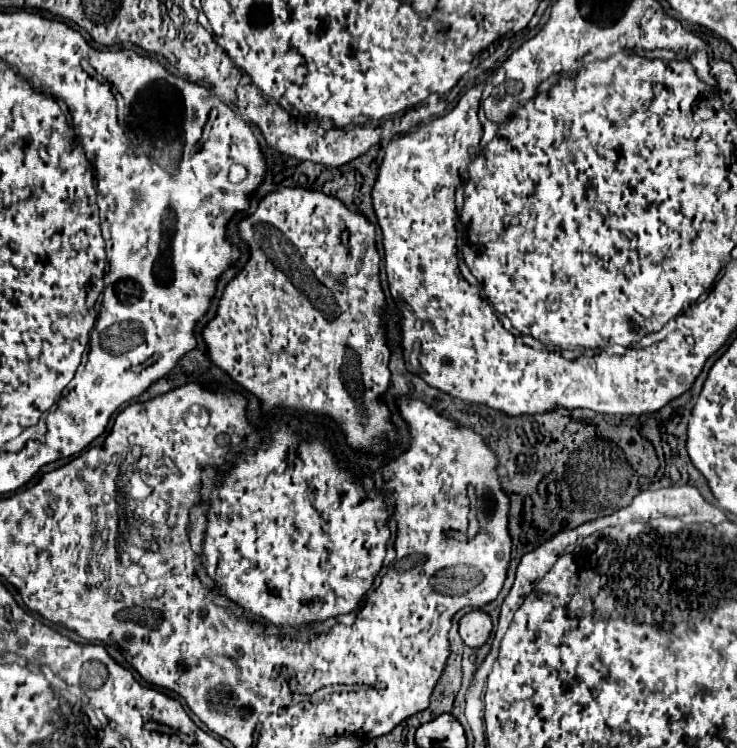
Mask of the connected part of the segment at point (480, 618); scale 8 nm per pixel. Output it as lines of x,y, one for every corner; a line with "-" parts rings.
470,610
460,618
460,636
464,644
482,646
492,632
492,618
484,610

